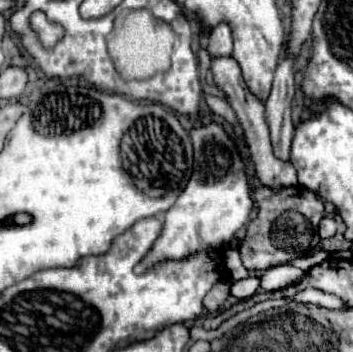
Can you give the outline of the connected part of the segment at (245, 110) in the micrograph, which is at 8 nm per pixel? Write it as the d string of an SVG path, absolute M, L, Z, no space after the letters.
M212 57L210 59L210 69L214 73L216 85L226 93L228 103L232 105L232 109L236 111L236 115L238 115L238 119L242 123L242 129L244 129L244 135L246 135L246 143L248 143L248 149L250 149L250 155L252 155L252 161L254 161L256 175L258 175L260 183L264 187L274 189L274 191L298 185L296 169L292 167L292 163L290 161L282 161L282 159L274 157L274 153L272 153L268 123L266 123L266 117L264 117L264 103L260 99L256 99L250 93L250 89L246 87L246 83L242 79L242 69L240 69L238 61L234 57Z

